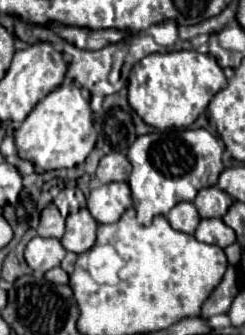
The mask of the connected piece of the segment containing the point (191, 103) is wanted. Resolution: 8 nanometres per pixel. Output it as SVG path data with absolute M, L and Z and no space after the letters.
M197 51L153 53L141 59L129 75L129 103L151 127L189 127L209 105L213 95L227 85L223 69L209 55Z

